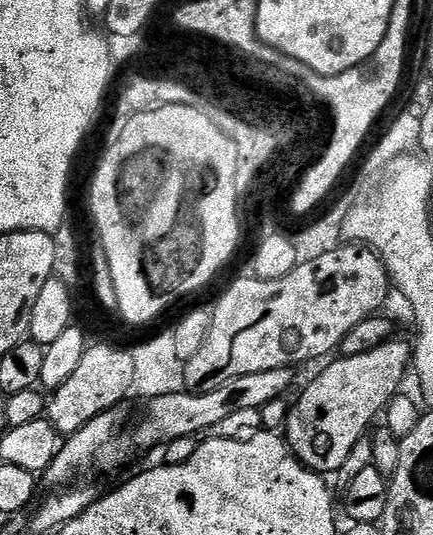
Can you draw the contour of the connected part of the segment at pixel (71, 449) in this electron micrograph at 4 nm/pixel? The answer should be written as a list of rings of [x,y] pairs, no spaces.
[[[290,367],[271,368],[271,372],[251,372],[247,376],[239,376],[235,380],[227,380],[219,388],[211,392],[182,392],[148,399],[145,415],[137,422],[133,430],[133,438],[121,427],[120,413],[108,410],[91,424],[79,428],[79,432],[68,435],[61,443],[59,456],[51,460],[51,464],[43,472],[43,482],[49,488],[69,488],[78,481],[77,474],[89,474],[92,470],[102,470],[109,474],[129,462],[129,453],[133,450],[133,442],[141,450],[149,450],[152,446],[160,447],[179,440],[213,432],[216,426],[224,424],[228,418],[241,414],[244,410],[261,410],[281,398],[289,390],[293,382],[294,371]]]

